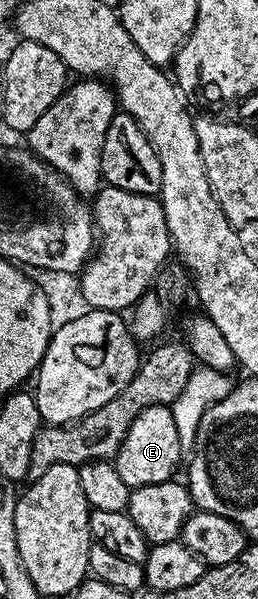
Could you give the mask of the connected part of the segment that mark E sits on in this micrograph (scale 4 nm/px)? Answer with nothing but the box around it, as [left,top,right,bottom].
[115,404,181,489]

